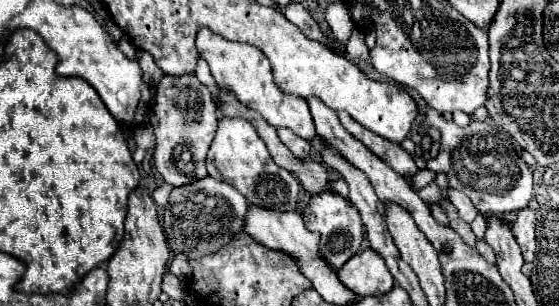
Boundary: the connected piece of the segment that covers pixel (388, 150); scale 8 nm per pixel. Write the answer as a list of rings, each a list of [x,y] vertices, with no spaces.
[[[339,111],[337,115],[339,115],[339,119],[341,119],[341,125],[343,125],[355,139],[363,141],[363,145],[367,145],[377,157],[381,157],[383,161],[387,161],[397,173],[401,173],[401,175],[405,175],[405,173],[415,175],[417,165],[415,165],[413,157],[411,157],[405,149],[401,149],[401,145],[397,145],[397,143],[393,143],[393,141],[387,141],[387,139],[379,137],[377,133],[365,129],[365,127],[359,125],[351,115],[347,115],[347,113],[343,113],[343,111]]]

